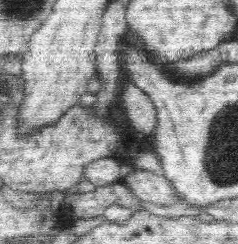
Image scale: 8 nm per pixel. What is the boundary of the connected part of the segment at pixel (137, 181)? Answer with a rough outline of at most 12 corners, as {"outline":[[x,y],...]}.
{"outline":[[137,169],[121,182],[139,201],[181,202],[163,173]]}

